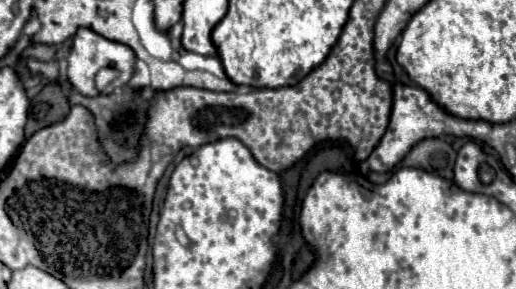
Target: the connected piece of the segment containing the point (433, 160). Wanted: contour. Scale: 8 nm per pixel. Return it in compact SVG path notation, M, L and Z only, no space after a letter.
M423 139L419 141L407 157L399 163L401 167L417 167L431 173L439 173L445 179L453 179L455 149L441 139Z

